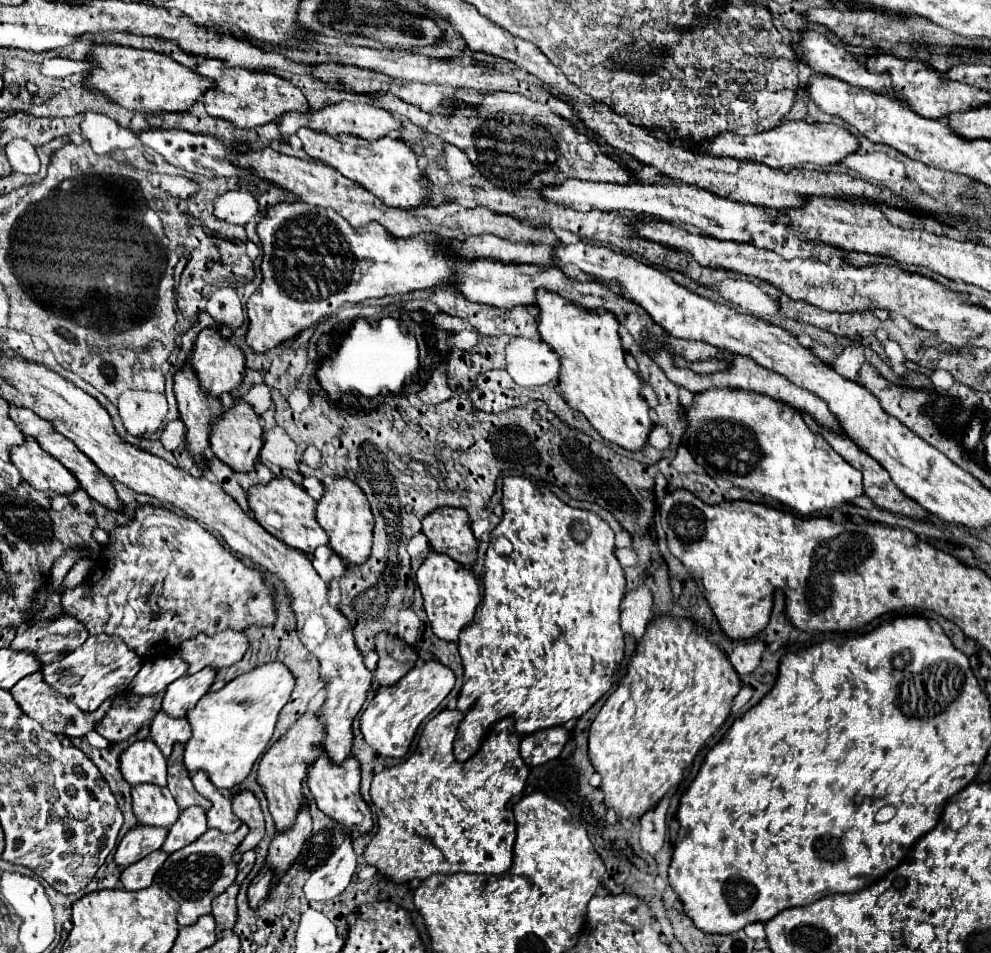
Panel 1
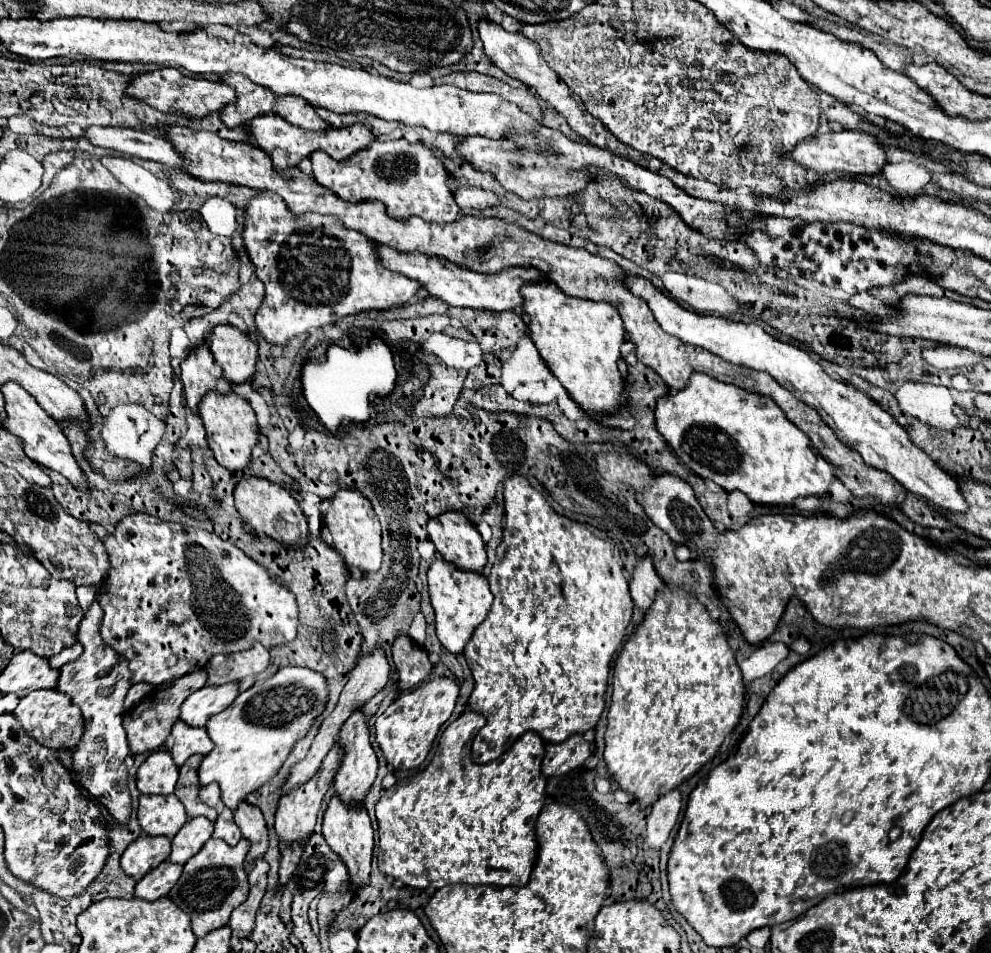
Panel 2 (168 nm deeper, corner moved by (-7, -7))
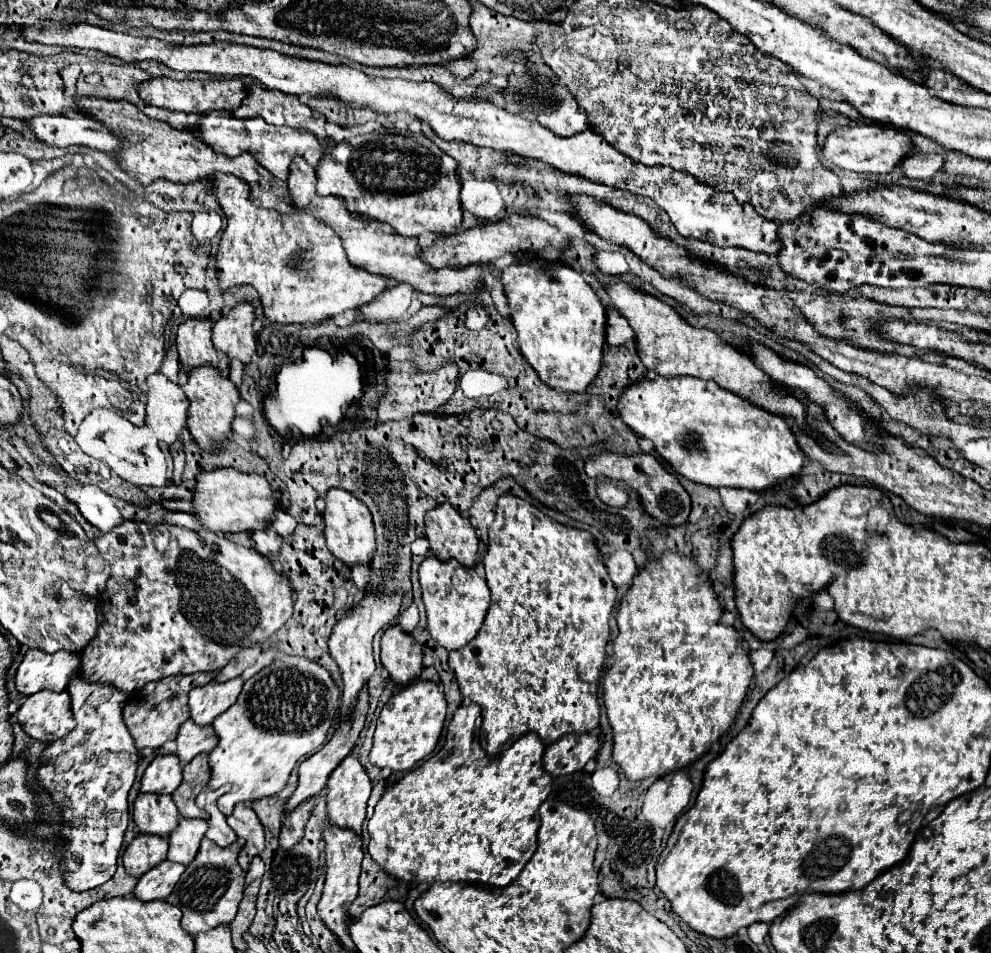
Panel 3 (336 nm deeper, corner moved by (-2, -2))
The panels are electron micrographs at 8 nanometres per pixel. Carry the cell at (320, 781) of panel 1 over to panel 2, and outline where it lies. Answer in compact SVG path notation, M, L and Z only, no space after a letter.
M335 794L323 816L323 836L327 844L331 846L331 850L337 852L345 860L349 874L351 874L351 882L355 886L361 886L363 882L367 882L369 872L371 872L373 846L375 846L373 824L367 814L367 808L365 806L345 806L345 802L341 802L341 798L337 798Z

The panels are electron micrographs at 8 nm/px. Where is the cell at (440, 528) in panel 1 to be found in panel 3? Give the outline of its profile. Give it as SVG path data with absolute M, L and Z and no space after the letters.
M442 503L426 513L426 539L438 559L456 559L464 567L476 565L476 531L450 503Z

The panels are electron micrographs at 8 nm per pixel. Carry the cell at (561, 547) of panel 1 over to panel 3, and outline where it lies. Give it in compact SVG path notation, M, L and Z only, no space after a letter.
M514 495L498 497L494 513L496 513L496 519L488 531L488 551L482 561L484 571L486 571L486 583L492 593L492 605L486 613L486 619L484 619L476 639L462 651L452 651L448 655L448 665L452 667L452 671L456 675L462 695L482 707L484 721L482 721L482 729L480 729L480 745L488 755L502 753L504 749L508 749L508 745L512 745L512 741L516 741L516 737L522 737L524 733L536 733L544 741L544 745L552 745L552 741L558 741L562 735L588 733L600 725L598 683L600 683L600 671L602 671L604 659L606 659L606 645L610 639L608 619L610 619L610 613L616 603L616 587L614 587L612 579L608 577L608 571L600 559L598 547L592 541L592 535L588 531L578 531L578 529L560 525L558 521L552 521L550 517L546 517L540 509L536 509L528 501L518 499Z

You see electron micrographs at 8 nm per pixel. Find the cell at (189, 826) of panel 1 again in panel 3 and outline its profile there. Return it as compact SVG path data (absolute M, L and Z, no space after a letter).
M182 819L178 827L170 833L170 849L168 859L188 865L196 853L202 837L208 831L208 823L204 819Z

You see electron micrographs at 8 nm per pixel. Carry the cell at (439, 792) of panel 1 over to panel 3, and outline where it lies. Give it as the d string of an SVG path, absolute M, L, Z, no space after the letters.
M460 705L448 727L446 745L420 767L406 773L376 803L374 815L368 821L368 853L392 877L416 883L464 881L506 887L534 855L540 827L538 807L552 793L552 777L542 767L546 747L536 733L528 733L502 755L489 756L480 747L480 727L480 705Z

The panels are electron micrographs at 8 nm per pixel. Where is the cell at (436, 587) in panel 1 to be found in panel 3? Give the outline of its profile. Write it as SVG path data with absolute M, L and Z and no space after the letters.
M428 555L420 565L420 587L428 617L428 631L438 645L446 651L456 651L476 637L490 607L490 589L476 569L460 567L456 559L440 561L434 555Z

